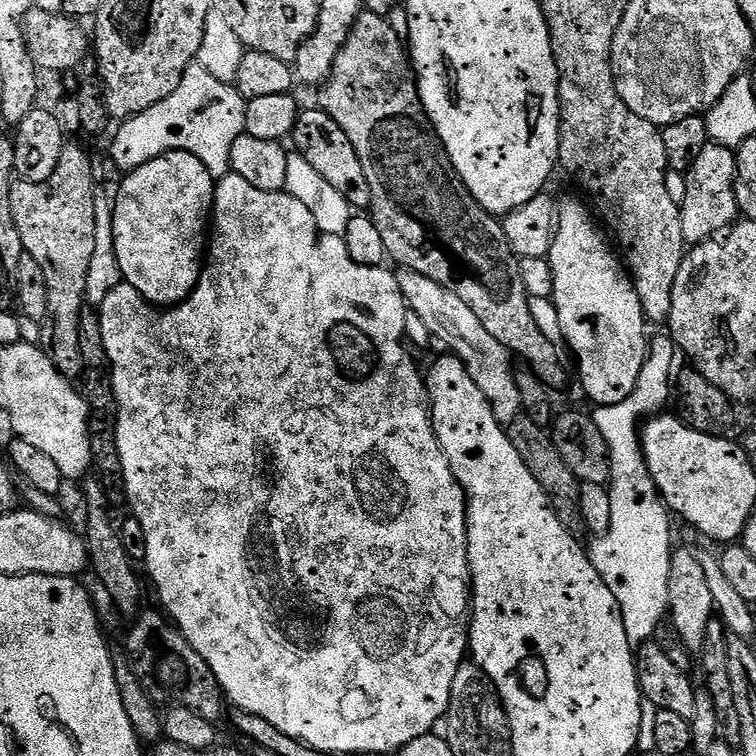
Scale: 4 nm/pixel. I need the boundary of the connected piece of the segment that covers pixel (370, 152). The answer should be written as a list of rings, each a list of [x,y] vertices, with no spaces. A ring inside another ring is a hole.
[[[367,10],[361,12],[342,50],[338,50],[338,58],[334,58],[334,66],[319,89],[318,100],[319,107],[342,126],[358,153],[362,170],[366,170],[366,182],[370,182],[372,191],[370,215],[378,226],[378,234],[382,234],[388,256],[396,259],[401,269],[422,274],[458,294],[458,298],[482,318],[482,326],[486,326],[513,357],[520,359],[521,356],[548,389],[564,388],[568,384],[568,372],[564,369],[560,348],[547,340],[531,317],[526,286],[522,286],[522,274],[518,274],[520,261],[508,245],[503,223],[478,206],[474,194],[470,194],[458,170],[454,170],[448,151],[422,106],[410,53],[392,22]]]

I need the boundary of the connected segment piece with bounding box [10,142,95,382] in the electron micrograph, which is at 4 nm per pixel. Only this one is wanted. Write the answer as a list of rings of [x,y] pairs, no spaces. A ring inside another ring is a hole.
[[[65,143],[58,170],[45,184],[17,179],[10,190],[14,223],[22,234],[24,251],[42,266],[50,290],[48,316],[39,329],[39,347],[67,380],[79,381],[84,374],[80,357],[80,315],[86,310],[87,275],[94,253],[95,212],[92,185],[93,157],[80,144]]]

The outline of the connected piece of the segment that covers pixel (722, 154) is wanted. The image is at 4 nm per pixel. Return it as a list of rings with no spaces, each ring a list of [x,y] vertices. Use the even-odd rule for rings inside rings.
[[[711,142],[704,147],[686,173],[686,198],[679,206],[682,234],[692,246],[713,239],[737,223],[741,210],[736,197],[736,154],[733,149]]]

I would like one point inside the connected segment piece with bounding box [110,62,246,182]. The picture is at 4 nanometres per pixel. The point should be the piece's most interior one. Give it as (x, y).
(204, 117)

